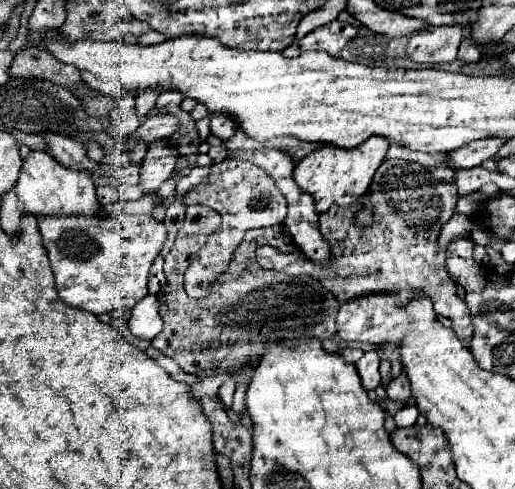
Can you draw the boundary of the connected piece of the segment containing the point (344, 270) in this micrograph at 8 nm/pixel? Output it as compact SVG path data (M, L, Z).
M385 160L375 172L371 192L361 198L367 200L375 214L375 222L371 226L359 228L353 224L355 210L361 208L361 200L351 204L345 214L339 214L337 204L321 214L321 234L331 244L333 254L329 268L307 260L301 250L279 254L275 248L257 248L257 262L267 270L311 274L331 290L341 304L367 294L393 292L399 294L397 304L407 306L407 302L423 294L433 302L435 314L449 318L459 340L469 346L473 338L471 314L465 300L457 296L455 282L447 274L445 252L437 250L439 230L453 216L457 198L457 186L433 182L427 168L421 168L419 164L401 164L401 160Z

